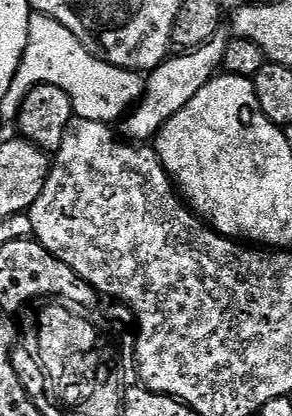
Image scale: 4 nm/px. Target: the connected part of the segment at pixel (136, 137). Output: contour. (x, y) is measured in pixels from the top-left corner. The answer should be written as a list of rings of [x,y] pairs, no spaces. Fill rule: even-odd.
[[[222,28],[215,36],[211,36],[211,40],[207,40],[207,44],[203,44],[197,50],[174,53],[166,58],[162,66],[148,71],[143,82],[141,100],[132,107],[127,118],[130,134],[128,137],[134,143],[145,144],[156,139],[165,122],[171,120],[171,116],[175,116],[175,112],[183,112],[183,108],[187,108],[187,104],[191,104],[191,100],[195,100],[196,94],[212,78],[218,77],[219,71],[223,67],[223,56],[227,52],[230,37],[230,31]]]

